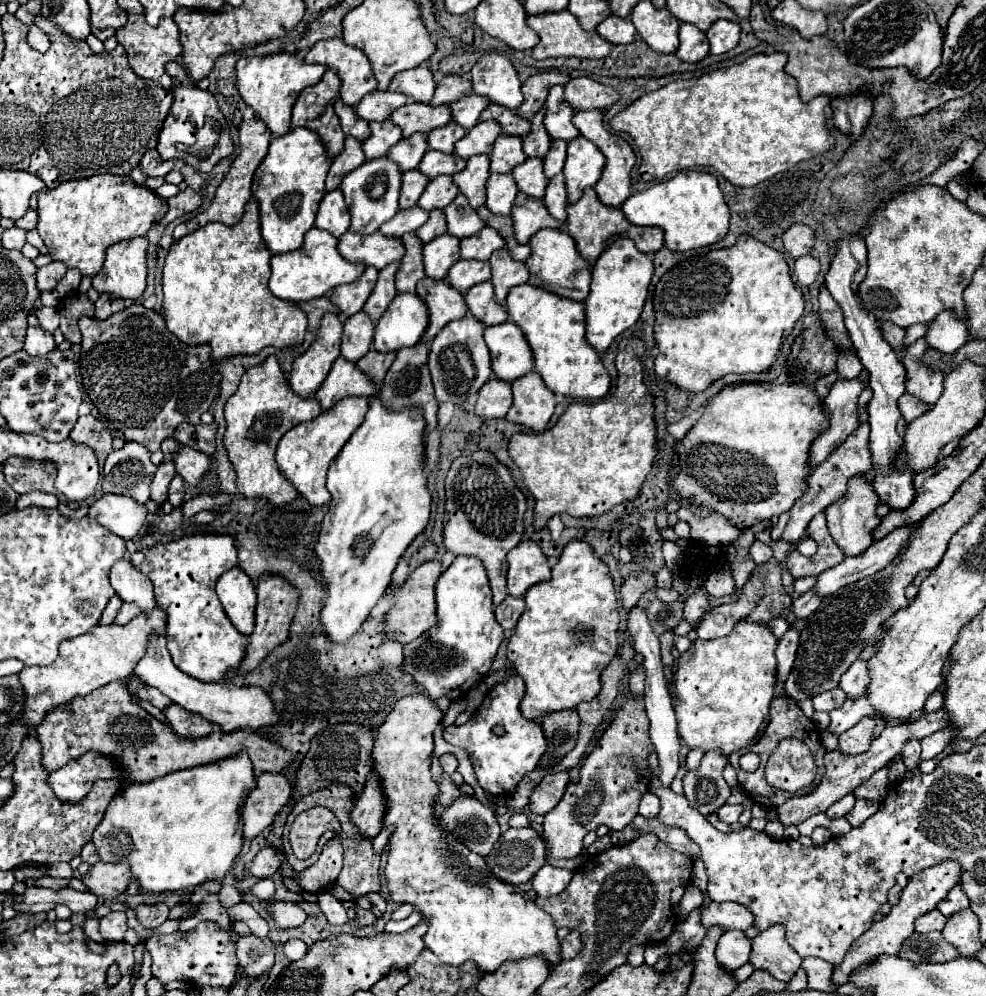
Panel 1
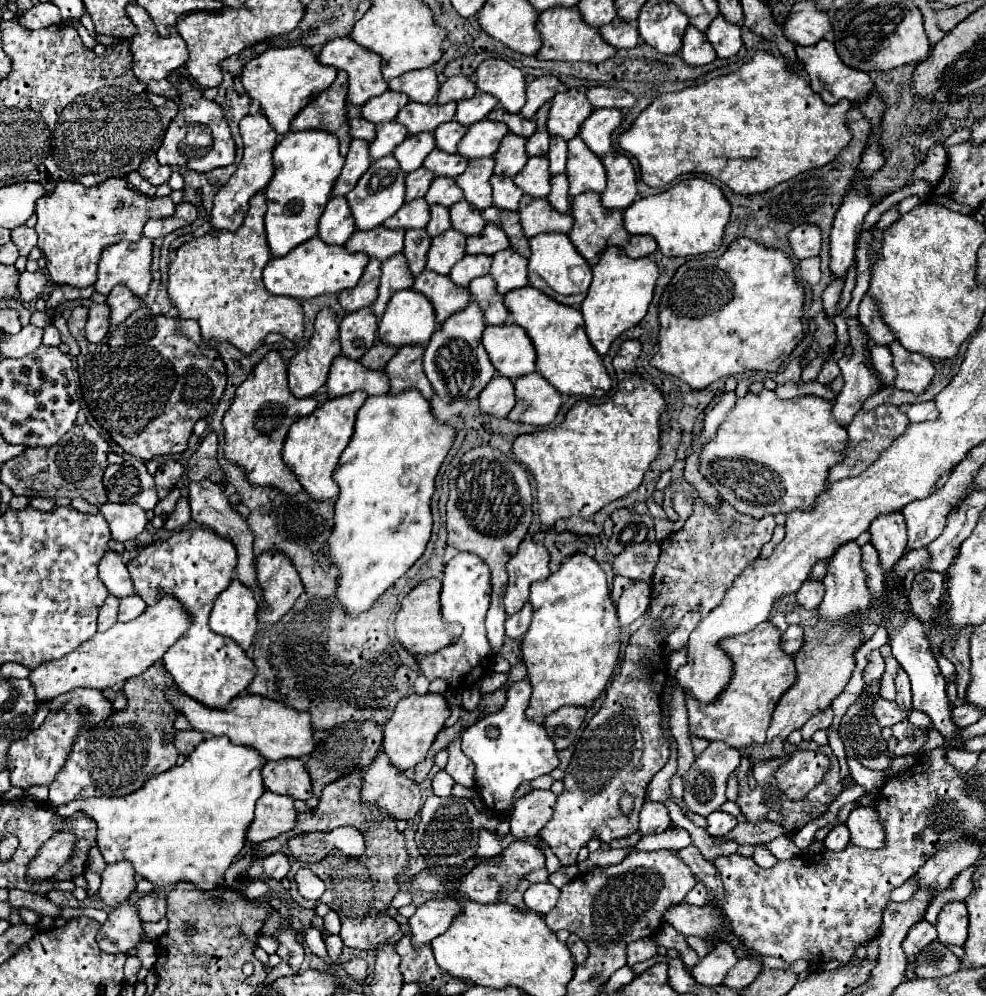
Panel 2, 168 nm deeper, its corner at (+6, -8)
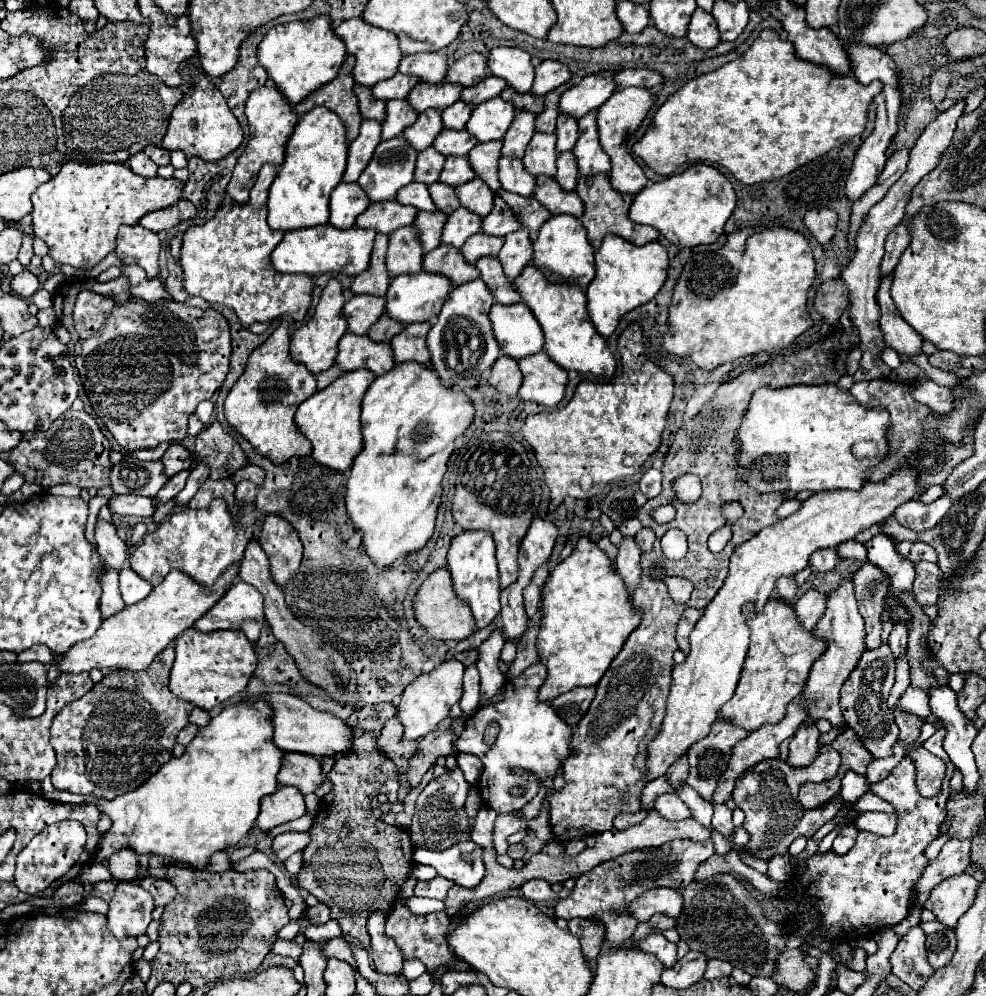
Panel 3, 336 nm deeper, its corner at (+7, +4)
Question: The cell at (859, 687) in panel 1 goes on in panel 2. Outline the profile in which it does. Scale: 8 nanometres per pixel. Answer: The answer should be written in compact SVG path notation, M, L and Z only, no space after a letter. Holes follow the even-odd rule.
M872 650L868 656L868 666L864 672L864 680L866 684L870 684L872 680L880 680L884 672L884 658L880 656L880 650Z

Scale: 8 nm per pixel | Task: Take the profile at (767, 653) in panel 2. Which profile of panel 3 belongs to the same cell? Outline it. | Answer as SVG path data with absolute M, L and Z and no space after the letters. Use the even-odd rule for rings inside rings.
M771 598L765 604L765 612L753 612L749 606L745 606L743 612L751 630L751 644L737 690L733 698L717 712L717 718L751 732L761 728L765 722L773 724L785 716L787 704L791 698L803 692L811 664L823 652L825 644L815 640L813 632L801 628L793 606L783 600Z

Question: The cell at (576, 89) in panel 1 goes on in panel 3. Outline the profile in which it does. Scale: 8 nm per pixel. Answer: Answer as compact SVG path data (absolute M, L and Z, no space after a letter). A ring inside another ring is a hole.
M637 68L637 70L621 70L613 76L613 82L617 88L627 88L627 86L639 86L639 88L655 88L661 84L661 74L647 70L647 68Z

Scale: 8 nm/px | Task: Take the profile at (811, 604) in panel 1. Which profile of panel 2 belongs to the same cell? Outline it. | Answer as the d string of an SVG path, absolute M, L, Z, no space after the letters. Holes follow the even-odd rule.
M806 580L802 584L802 588L798 590L798 604L804 608L804 610L814 610L818 608L818 604L822 602L822 596L824 596L824 588L822 588L822 580Z

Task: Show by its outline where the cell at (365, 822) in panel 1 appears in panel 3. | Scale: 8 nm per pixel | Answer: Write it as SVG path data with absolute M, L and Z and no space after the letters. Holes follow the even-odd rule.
M391 718L385 722L379 738L377 738L377 746L381 750L381 756L391 760L397 766L397 782L399 782L399 800L403 800L411 788L409 788L409 780L407 780L407 766L409 766L409 758L413 756L413 752L417 750L417 742L413 744L405 744L401 740L401 724L397 718Z

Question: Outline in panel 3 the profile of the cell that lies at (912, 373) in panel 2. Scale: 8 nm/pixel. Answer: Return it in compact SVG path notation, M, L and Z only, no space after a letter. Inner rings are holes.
M891 276L889 280L881 280L879 292L877 292L877 302L881 308L879 326L883 332L883 340L885 344L889 344L889 348L893 348L901 356L901 360L911 360L921 354L923 338L897 312L889 294L889 286L891 286Z

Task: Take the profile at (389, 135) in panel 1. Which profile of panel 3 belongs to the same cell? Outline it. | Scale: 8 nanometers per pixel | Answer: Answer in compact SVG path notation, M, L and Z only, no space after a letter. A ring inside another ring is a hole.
M393 100L387 102L387 116L381 130L381 140L389 140L399 136L407 126L417 120L417 112L409 106L407 100Z

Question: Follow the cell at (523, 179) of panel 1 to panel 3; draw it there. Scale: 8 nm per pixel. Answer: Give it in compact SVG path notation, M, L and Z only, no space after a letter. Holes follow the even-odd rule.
M537 132L531 138L523 156L523 164L529 174L555 176L555 160L557 160L555 140L557 138L553 134L541 134L541 132Z

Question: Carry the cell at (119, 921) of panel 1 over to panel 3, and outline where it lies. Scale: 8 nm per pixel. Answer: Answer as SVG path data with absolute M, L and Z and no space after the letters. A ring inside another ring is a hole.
M121 882L109 902L107 926L117 940L141 936L151 922L153 908L153 898L137 882Z

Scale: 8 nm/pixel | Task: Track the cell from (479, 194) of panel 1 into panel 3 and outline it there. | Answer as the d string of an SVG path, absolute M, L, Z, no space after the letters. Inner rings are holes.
M497 140L477 144L477 148L469 150L469 154L467 154L475 176L481 178L493 192L497 188L501 188L501 184L497 180L497 160L499 160L499 156L501 156L501 142L497 142Z

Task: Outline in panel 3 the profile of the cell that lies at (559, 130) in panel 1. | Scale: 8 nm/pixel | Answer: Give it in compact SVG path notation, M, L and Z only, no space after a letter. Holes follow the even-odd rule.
M611 70L591 74L561 94L559 110L579 120L593 108L599 108L613 92L615 92L615 84Z

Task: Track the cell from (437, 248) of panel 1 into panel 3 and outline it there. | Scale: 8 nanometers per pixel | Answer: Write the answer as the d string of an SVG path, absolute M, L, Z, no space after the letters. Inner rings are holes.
M457 208L455 212L449 214L449 218L447 218L445 226L443 226L441 244L453 246L453 248L459 250L469 236L479 232L479 226L481 226L479 216L475 216L467 208Z

